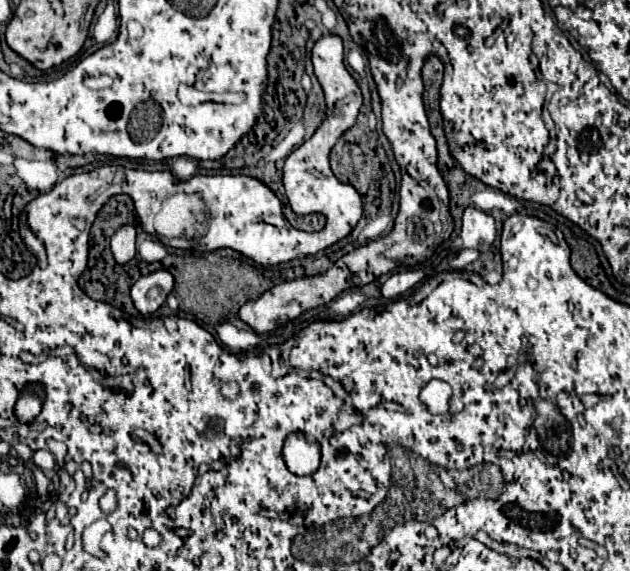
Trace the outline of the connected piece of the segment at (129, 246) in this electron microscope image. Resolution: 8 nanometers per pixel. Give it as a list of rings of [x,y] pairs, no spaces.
[[[122,226],[110,240],[112,252],[118,264],[126,264],[136,254],[136,228],[134,226]]]

